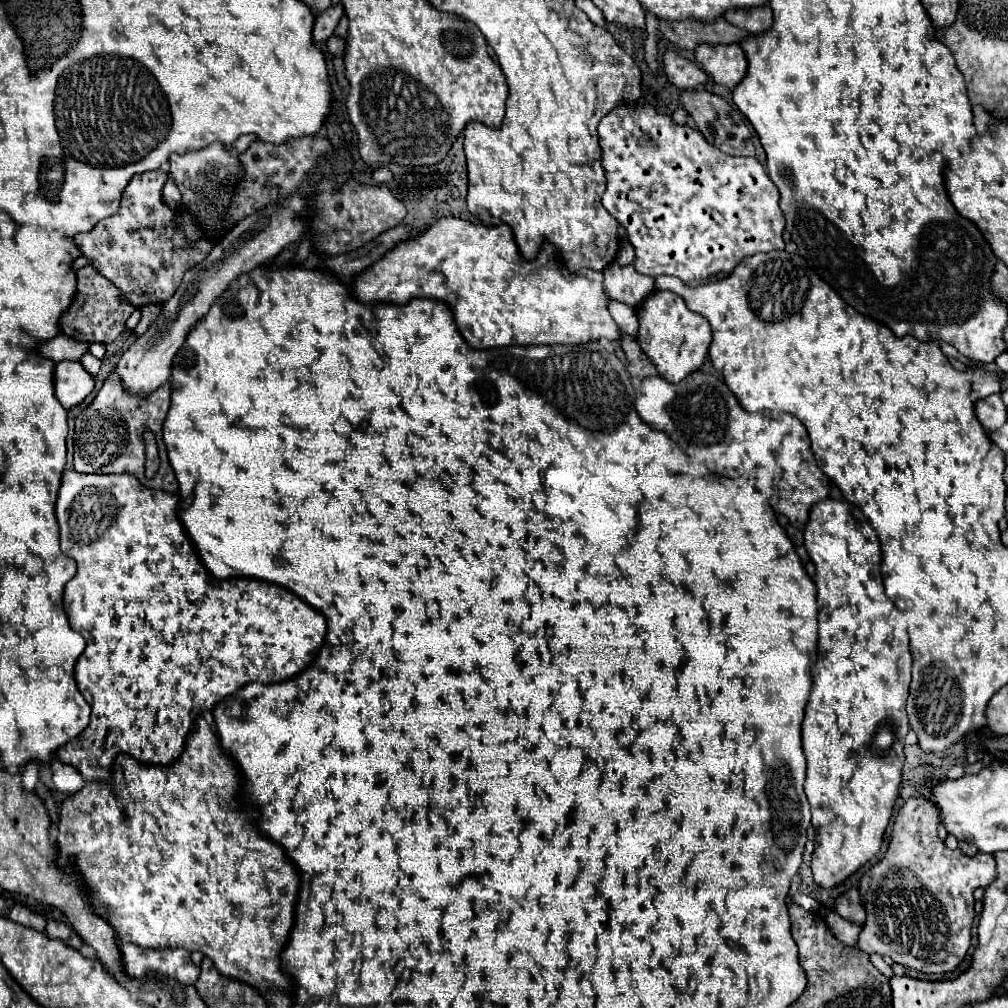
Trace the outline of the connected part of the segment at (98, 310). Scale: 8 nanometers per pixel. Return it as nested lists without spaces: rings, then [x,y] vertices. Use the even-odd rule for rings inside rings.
[[[87,265],[77,271],[77,291],[73,295],[69,309],[61,315],[59,327],[61,333],[73,337],[75,341],[111,343],[123,333],[125,323],[133,311],[135,307],[119,297],[119,289],[111,281],[107,281],[101,273],[97,273],[91,265]]]

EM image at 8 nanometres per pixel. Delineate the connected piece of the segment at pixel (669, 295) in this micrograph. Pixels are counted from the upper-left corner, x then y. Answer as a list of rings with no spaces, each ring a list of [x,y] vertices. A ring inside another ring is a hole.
[[[653,291],[641,307],[637,307],[639,331],[637,343],[643,355],[653,363],[657,373],[669,383],[683,381],[695,373],[709,355],[709,345],[713,341],[711,325],[705,317],[693,313],[679,295],[670,291]]]

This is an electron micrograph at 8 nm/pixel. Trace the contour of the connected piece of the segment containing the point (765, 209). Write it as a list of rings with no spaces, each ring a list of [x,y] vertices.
[[[621,103],[615,109],[611,109],[599,123],[599,145],[603,151],[603,167],[607,175],[607,189],[603,193],[603,207],[625,227],[629,241],[635,247],[635,269],[639,273],[645,273],[649,277],[657,275],[673,275],[683,279],[685,283],[691,281],[703,281],[715,273],[731,273],[745,257],[755,253],[767,253],[775,249],[785,249],[783,241],[783,229],[785,229],[785,217],[779,207],[779,191],[769,179],[765,167],[755,157],[733,157],[727,153],[721,153],[719,149],[713,149],[701,137],[701,133],[689,125],[677,125],[669,115],[659,113],[651,103]]]

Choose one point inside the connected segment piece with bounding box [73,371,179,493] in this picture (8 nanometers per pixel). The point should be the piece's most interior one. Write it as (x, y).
(109, 433)

